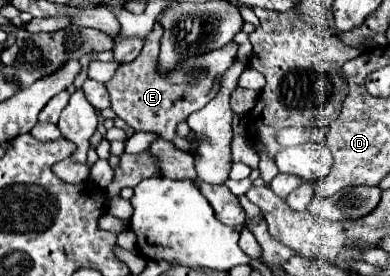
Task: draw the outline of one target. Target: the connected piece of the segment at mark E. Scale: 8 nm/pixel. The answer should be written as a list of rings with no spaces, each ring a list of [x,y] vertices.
[[[155,25],[147,35],[145,45],[137,59],[119,65],[115,75],[105,83],[111,95],[111,109],[135,131],[153,131],[159,137],[171,141],[177,137],[177,125],[187,121],[187,117],[207,105],[219,95],[219,79],[233,65],[239,45],[235,41],[221,49],[213,49],[203,55],[181,59],[171,71],[159,71],[159,45],[163,37],[163,27]]]

